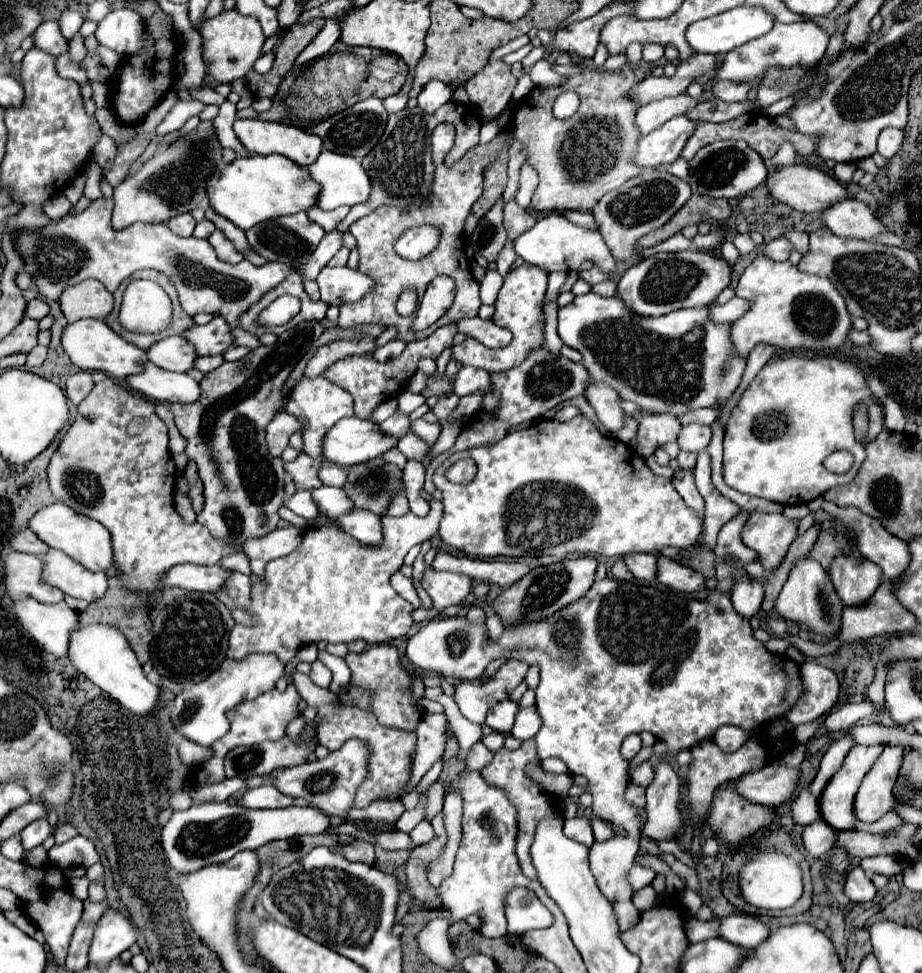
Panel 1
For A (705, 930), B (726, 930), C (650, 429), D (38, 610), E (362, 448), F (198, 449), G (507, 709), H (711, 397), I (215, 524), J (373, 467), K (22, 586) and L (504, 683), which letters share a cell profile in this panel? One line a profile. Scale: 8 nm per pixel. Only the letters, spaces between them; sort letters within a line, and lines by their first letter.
A
B
C
D
E
F I
G
H
J
K
L

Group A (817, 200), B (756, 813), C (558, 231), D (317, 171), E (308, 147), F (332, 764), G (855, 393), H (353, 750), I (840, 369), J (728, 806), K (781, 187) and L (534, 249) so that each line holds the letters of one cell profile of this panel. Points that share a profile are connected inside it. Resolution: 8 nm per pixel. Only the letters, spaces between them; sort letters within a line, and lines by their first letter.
A K
B J
C L
D
E
F H
G I

